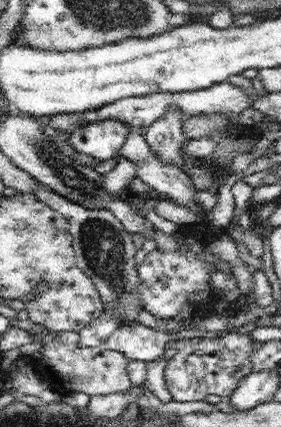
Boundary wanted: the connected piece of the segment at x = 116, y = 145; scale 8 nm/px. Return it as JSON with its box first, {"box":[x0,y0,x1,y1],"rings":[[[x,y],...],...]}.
{"box":[66,121,126,161],"rings":[[[105,121],[81,126],[66,139],[76,155],[95,161],[109,161],[119,151],[125,139],[126,128],[117,122]]]}

